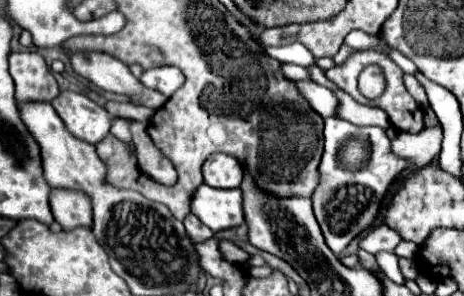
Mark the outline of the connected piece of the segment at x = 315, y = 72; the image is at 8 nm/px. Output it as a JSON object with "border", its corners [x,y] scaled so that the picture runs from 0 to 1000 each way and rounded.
{"border":[[[668,226],[668,253],[672,253],[672,267],[681,274],[681,280],[690,280],[690,287],[698,287],[698,294],[707,294],[707,301],[728,301],[728,287],[720,287],[703,253],[698,253],[698,240],[690,233],[690,226]]]}

